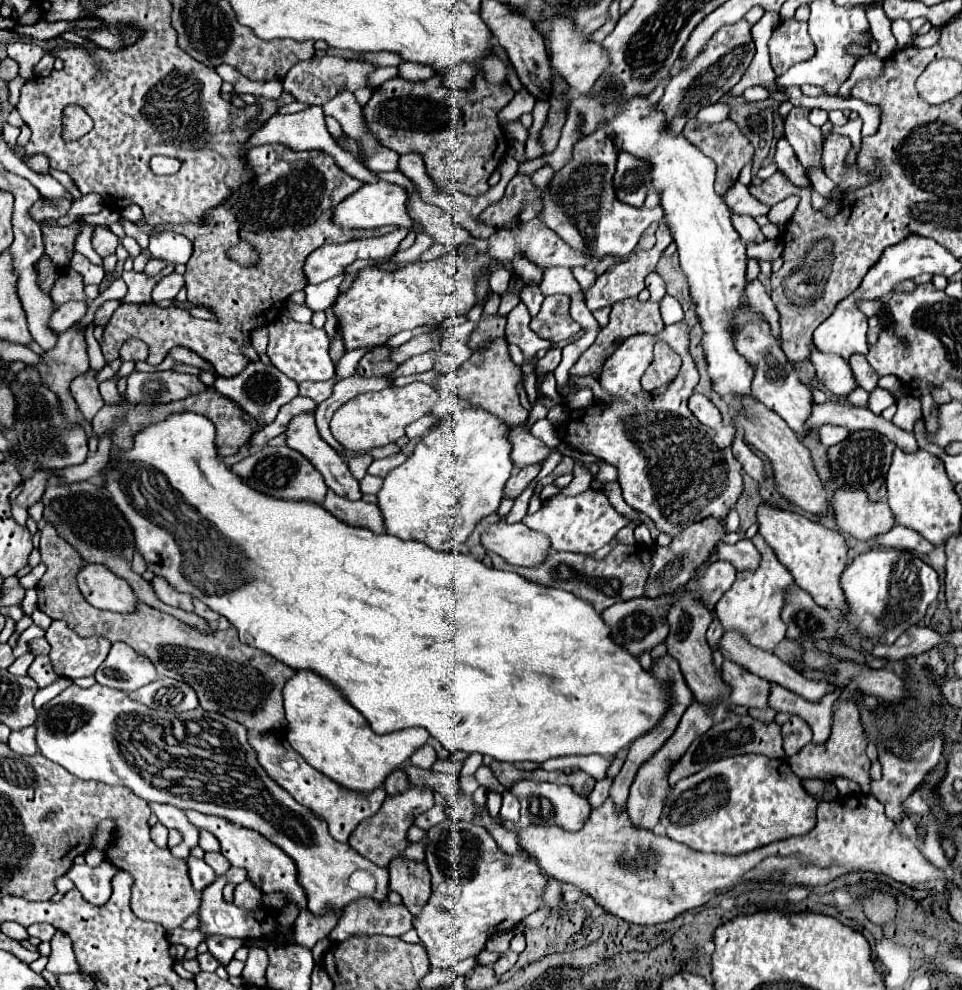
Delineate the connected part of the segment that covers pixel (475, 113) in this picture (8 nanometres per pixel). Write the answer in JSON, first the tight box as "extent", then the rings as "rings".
{"extent":[364,73,514,197],"rings":[[[476,73],[472,87],[462,91],[454,91],[446,87],[442,83],[442,75],[434,75],[426,81],[406,81],[402,77],[394,77],[374,89],[370,101],[364,105],[364,117],[368,121],[370,131],[386,147],[396,149],[400,155],[412,151],[420,153],[426,163],[428,175],[436,183],[438,191],[466,193],[472,197],[480,197],[490,189],[488,179],[492,171],[500,165],[502,157],[506,155],[506,135],[496,115],[512,97],[514,97],[514,89],[508,83],[492,85],[484,79],[482,73]]]}

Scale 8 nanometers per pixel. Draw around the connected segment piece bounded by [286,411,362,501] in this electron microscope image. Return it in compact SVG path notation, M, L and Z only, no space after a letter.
M308 411L308 413L298 413L298 415L294 415L294 417L290 419L290 423L288 423L288 427L286 427L286 445L292 447L292 449L296 449L296 451L300 451L304 457L308 457L308 459L314 463L314 467L324 475L326 485L328 485L334 493L338 493L340 497L346 497L346 499L350 499L350 501L362 499L360 485L358 485L358 481L352 477L346 461L344 461L326 441L322 441L322 437L318 435L318 429L316 429L316 423L314 423L314 413L310 413L310 411Z

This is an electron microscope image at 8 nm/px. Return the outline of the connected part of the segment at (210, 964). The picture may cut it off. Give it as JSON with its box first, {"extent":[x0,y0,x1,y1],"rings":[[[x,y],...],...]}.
{"extent":[196,953,220,973],"rings":[[[202,953],[202,955],[198,955],[196,959],[198,959],[198,963],[200,963],[200,969],[206,971],[206,973],[214,973],[214,971],[218,969],[218,965],[220,965],[210,953]]]}

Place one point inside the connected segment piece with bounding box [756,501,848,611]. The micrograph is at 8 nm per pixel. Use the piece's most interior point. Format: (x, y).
(815, 556)

